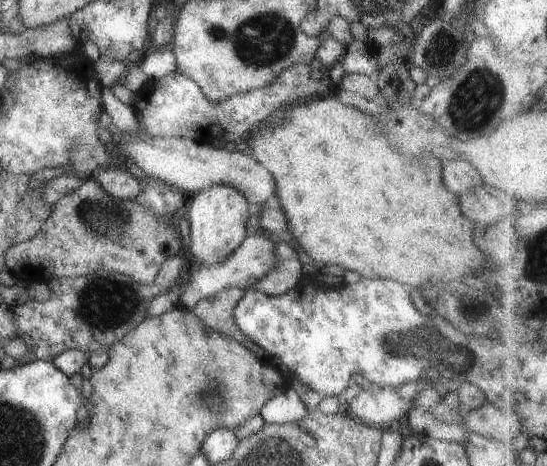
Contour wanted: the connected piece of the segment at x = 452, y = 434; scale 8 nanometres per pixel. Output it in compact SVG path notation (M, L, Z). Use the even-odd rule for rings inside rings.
M419 407L409 409L406 416L407 425L411 427L411 432L417 434L424 434L447 442L460 441L461 444L465 443L466 436L469 435L462 425L453 425L453 423L435 420L427 411Z

